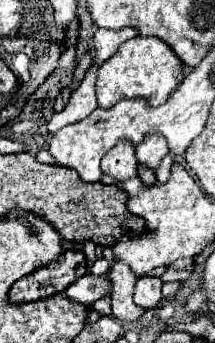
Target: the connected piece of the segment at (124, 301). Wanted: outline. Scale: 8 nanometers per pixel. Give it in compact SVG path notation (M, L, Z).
M115 262L111 268L111 284L113 284L113 316L117 320L135 320L143 312L141 306L133 302L133 288L135 288L135 276L129 270L129 266Z

